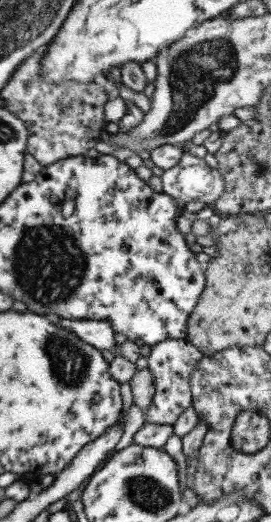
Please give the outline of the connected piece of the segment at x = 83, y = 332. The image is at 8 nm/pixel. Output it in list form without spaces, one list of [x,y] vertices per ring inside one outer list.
[[[46,316],[51,318],[51,322],[69,329],[77,335],[85,344],[90,344],[99,350],[109,350],[113,348],[115,338],[113,329],[106,321],[96,320],[67,320],[56,316]]]

